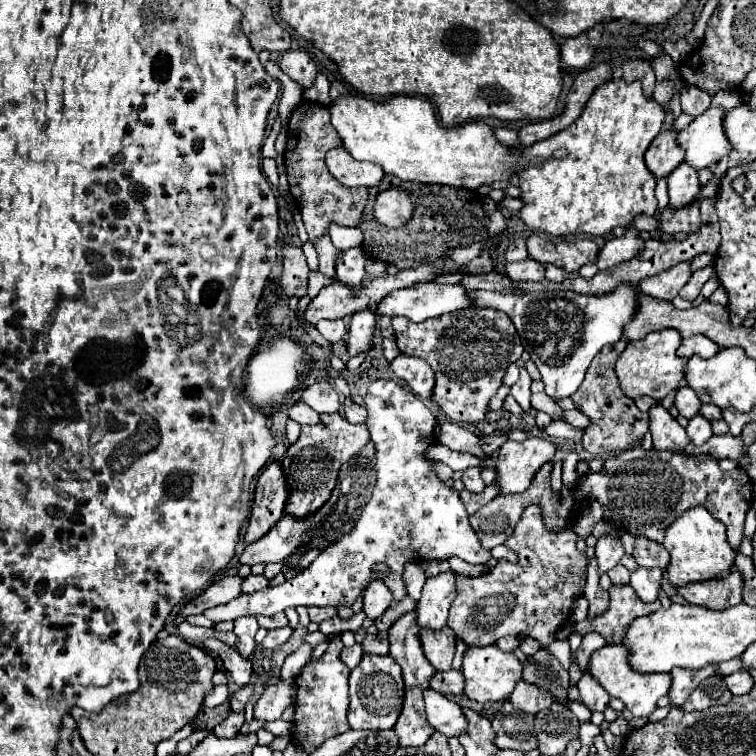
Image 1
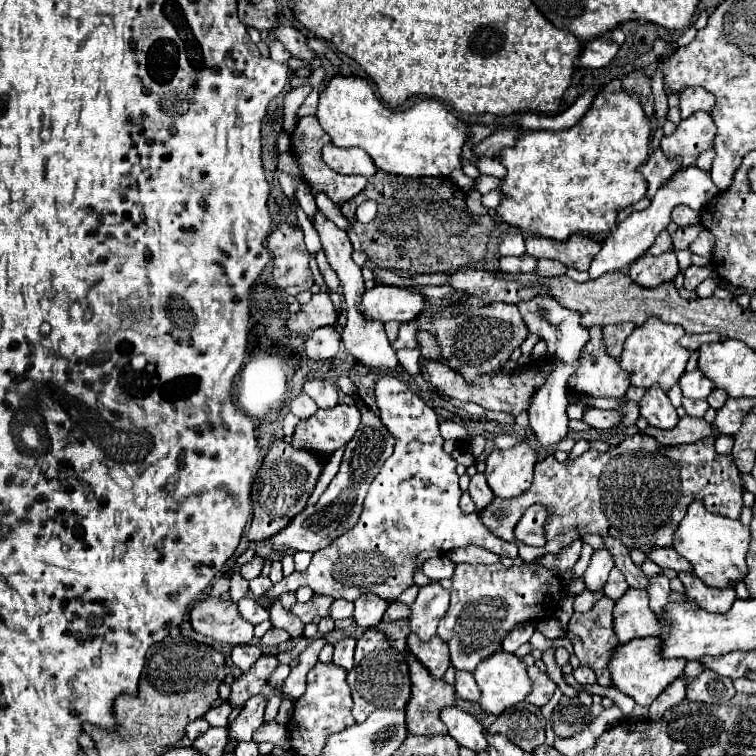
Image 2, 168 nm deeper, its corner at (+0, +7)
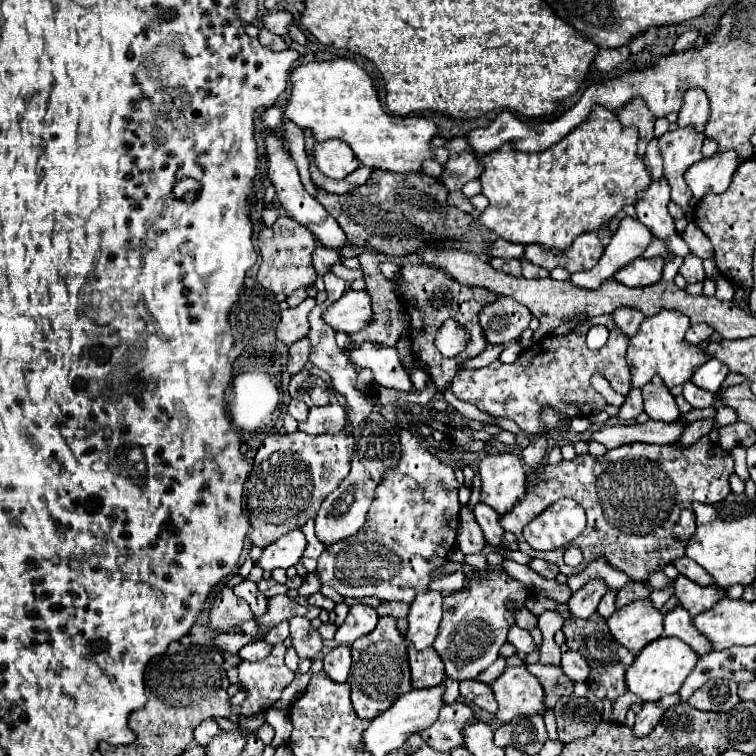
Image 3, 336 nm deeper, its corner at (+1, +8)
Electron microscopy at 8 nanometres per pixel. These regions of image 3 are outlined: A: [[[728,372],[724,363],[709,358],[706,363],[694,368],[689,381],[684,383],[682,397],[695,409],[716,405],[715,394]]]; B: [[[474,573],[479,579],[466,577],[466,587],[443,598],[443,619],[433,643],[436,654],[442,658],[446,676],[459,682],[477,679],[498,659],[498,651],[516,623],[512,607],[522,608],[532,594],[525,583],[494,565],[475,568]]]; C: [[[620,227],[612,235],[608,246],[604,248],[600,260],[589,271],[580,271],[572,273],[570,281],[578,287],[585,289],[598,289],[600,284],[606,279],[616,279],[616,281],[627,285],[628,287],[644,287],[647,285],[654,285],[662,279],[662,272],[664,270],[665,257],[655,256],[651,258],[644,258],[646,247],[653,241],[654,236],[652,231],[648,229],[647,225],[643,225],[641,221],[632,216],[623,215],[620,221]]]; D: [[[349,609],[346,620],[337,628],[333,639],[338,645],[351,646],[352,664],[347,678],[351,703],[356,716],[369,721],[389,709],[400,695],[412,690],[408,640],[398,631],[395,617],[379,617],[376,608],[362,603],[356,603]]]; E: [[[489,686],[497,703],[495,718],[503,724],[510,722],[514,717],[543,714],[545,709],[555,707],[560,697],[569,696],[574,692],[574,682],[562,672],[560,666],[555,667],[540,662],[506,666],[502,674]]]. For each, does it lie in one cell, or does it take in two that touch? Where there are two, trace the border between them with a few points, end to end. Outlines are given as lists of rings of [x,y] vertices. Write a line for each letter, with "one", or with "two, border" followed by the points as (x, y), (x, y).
A: two, border (689, 379), (693, 384), (714, 394)
B: one
C: two, border (642, 256), (628, 262), (613, 278)
D: two, border (379, 617), (371, 631), (360, 636), (351, 646)
E: two, border (525, 664), (524, 666), (541, 686), (543, 691), (542, 703), (545, 708)

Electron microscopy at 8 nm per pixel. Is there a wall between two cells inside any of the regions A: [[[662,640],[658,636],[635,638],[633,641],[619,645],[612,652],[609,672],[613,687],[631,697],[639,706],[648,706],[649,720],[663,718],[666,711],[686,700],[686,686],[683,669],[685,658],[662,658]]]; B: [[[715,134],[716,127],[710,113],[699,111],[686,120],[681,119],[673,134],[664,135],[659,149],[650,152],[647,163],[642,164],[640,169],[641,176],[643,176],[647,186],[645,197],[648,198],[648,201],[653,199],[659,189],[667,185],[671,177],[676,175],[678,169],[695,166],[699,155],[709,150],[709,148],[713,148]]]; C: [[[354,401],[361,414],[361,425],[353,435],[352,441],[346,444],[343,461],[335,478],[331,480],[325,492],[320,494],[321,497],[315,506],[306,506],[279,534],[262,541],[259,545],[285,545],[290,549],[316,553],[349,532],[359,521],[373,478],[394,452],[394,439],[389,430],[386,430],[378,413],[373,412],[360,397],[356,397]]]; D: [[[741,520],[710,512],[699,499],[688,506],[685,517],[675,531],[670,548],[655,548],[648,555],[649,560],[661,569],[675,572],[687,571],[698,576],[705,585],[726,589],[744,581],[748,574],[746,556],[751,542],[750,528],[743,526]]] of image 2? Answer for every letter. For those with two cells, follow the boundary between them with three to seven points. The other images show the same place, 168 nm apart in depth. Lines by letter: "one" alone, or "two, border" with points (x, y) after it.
A: two, border (682, 676), (674, 680), (648, 707)
B: two, border (660, 146), (660, 150), (665, 156), (669, 160), (676, 158), (682, 168)
C: one
D: two, border (672, 546), (690, 563), (692, 571)

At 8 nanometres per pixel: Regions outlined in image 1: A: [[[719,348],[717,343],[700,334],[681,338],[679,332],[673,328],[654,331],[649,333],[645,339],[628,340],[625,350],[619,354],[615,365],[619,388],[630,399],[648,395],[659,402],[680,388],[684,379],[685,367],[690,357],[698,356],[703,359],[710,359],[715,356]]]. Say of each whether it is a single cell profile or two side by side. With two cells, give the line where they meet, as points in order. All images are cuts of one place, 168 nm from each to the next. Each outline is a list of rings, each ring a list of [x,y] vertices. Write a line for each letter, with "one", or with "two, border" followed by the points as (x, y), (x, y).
A: two, border (682, 338), (675, 352), (678, 356), (687, 359)

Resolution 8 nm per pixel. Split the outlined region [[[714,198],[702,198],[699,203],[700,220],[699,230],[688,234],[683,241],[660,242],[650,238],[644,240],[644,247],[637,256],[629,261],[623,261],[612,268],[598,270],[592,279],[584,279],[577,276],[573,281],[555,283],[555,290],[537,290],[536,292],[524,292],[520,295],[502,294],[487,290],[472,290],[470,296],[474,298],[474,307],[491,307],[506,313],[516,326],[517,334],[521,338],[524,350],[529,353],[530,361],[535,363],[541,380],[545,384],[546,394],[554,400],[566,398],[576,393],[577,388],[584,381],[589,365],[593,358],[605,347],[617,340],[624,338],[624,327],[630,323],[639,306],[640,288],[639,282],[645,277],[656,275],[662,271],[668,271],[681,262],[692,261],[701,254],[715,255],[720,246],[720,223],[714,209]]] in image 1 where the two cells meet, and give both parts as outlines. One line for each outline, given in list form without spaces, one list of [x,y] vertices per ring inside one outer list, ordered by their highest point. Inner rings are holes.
[[[702,198],[699,203],[700,220],[702,220],[699,230],[688,234],[683,241],[667,241],[660,242],[650,238],[649,241],[644,240],[644,247],[637,256],[632,257],[629,261],[623,261],[619,265],[614,265],[612,268],[598,270],[597,274],[592,279],[584,279],[577,276],[573,281],[563,281],[555,283],[555,288],[562,291],[572,291],[583,294],[601,295],[603,293],[612,292],[617,285],[628,283],[638,285],[645,277],[656,275],[662,271],[668,271],[675,265],[681,262],[692,261],[694,257],[701,254],[715,255],[720,246],[720,223],[714,209],[714,198]]]
[[[628,283],[601,295],[555,289],[520,295],[472,290],[470,296],[474,298],[474,307],[491,307],[511,318],[524,350],[541,374],[546,394],[554,400],[576,393],[597,353],[605,345],[624,338],[624,327],[631,322],[640,304],[639,286]]]

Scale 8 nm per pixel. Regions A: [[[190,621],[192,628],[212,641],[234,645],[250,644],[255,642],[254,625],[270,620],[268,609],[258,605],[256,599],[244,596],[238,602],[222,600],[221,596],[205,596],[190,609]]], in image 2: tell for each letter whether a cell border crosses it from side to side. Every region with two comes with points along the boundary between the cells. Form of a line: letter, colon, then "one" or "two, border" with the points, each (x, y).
A: two, border (238, 602), (238, 611), (253, 625)

